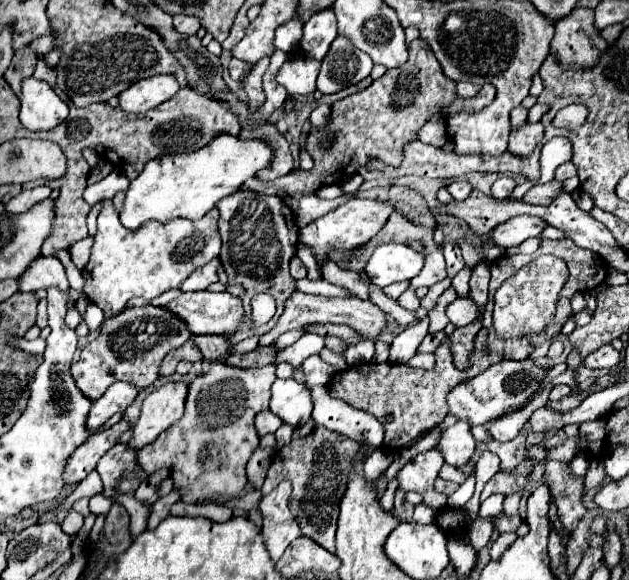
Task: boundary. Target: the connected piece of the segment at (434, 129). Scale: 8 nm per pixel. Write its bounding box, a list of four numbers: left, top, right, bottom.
[421,118,447,146]

